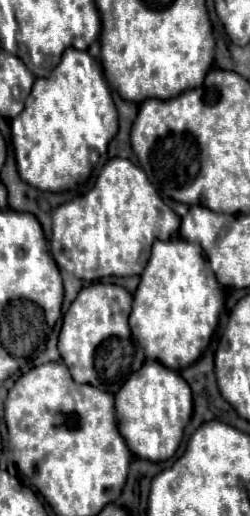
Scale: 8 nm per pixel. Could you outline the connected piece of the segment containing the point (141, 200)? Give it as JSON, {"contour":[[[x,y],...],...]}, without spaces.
{"contour":[[[113,158],[103,166],[89,192],[53,212],[51,254],[59,268],[79,280],[135,276],[147,266],[153,242],[169,240],[179,230],[179,222],[139,166]]]}

